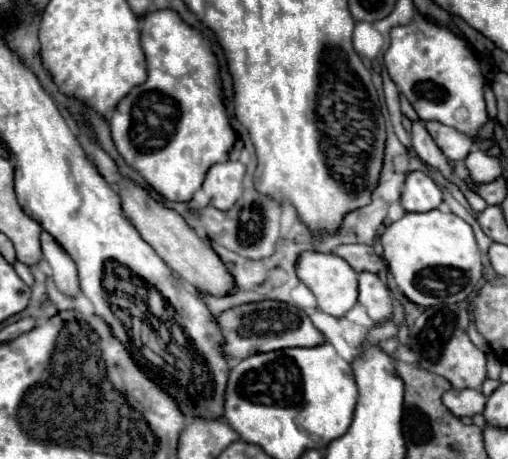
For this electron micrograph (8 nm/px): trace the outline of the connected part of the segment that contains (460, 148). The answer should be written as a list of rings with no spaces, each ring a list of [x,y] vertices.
[[[428,121],[428,123],[424,123],[424,125],[426,125],[428,133],[432,135],[432,139],[436,141],[436,145],[442,149],[442,153],[444,153],[450,161],[464,159],[464,157],[470,153],[474,141],[472,141],[472,137],[468,137],[466,133],[460,133],[458,129],[448,127],[448,125],[442,125],[442,123],[438,123],[438,121]]]

